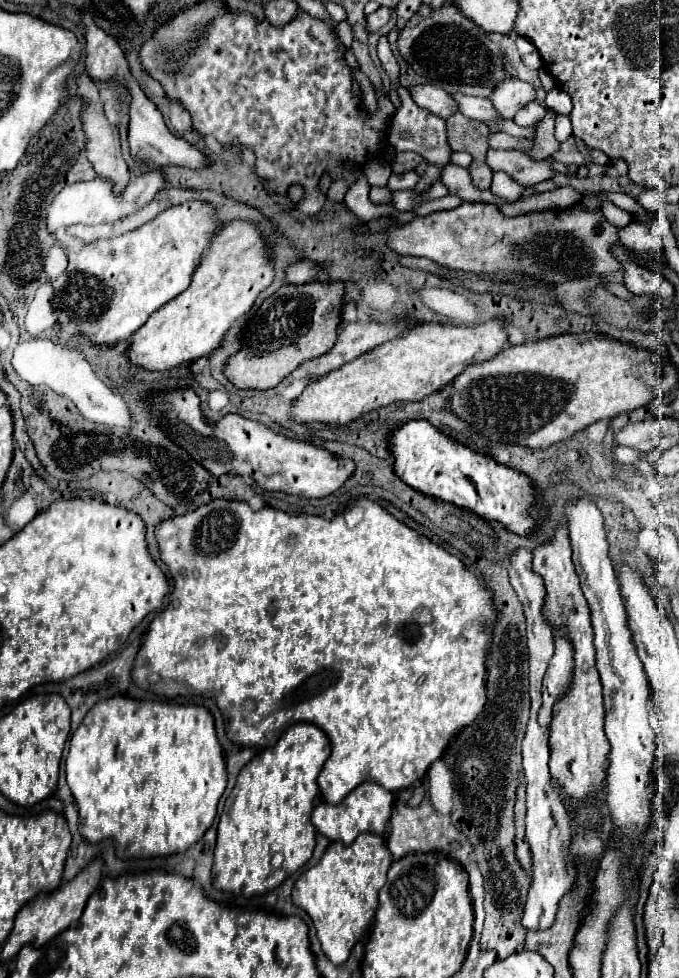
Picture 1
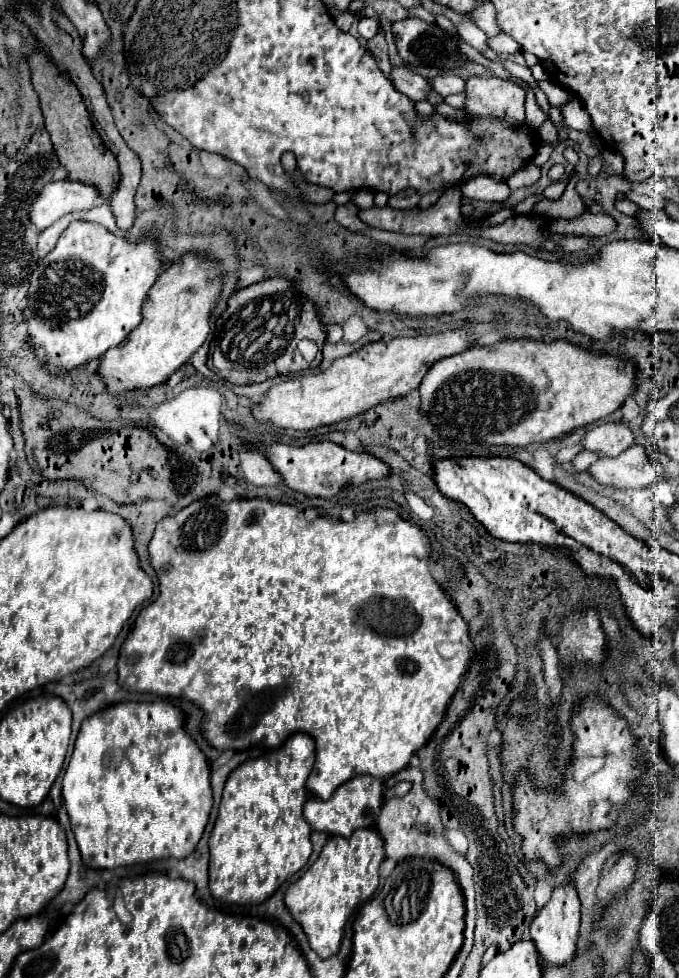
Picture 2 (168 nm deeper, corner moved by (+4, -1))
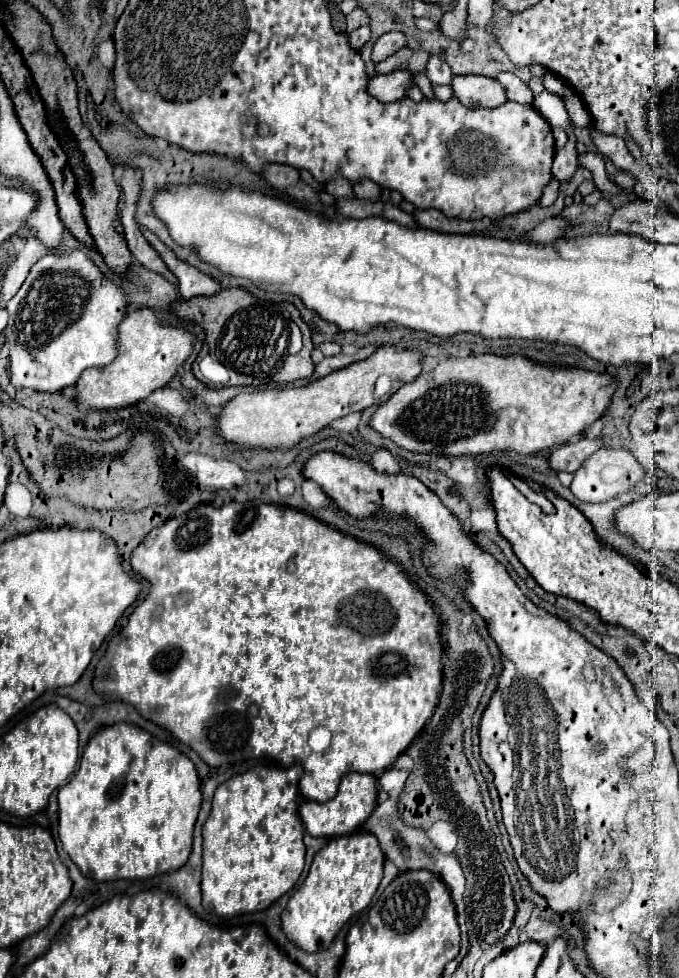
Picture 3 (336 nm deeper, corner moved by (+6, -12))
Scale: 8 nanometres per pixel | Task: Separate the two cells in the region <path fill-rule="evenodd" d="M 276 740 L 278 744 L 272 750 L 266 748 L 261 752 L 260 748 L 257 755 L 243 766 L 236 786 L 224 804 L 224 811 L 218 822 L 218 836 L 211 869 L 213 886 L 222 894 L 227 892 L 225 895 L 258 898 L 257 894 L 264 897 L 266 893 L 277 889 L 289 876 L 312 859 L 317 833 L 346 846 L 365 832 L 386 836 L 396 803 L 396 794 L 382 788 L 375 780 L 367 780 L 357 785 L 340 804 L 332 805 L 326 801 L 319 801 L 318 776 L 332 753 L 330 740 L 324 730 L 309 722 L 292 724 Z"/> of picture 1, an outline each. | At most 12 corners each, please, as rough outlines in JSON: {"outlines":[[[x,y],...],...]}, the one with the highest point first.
{"outlines":[[[292,724],[240,770],[213,886],[264,897],[313,856],[332,753]],[[375,780],[340,804],[321,800],[317,833],[346,846],[365,832],[386,836],[395,793]]]}

